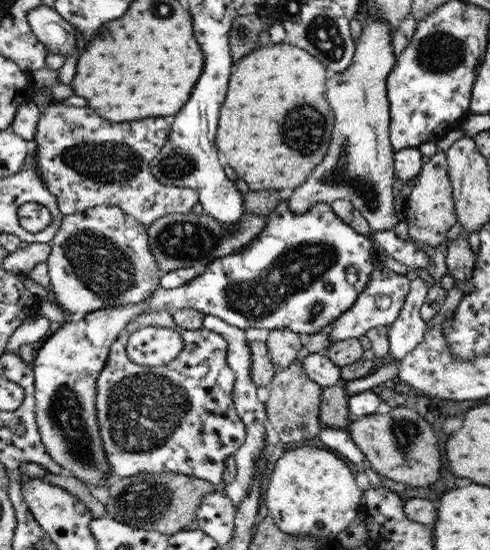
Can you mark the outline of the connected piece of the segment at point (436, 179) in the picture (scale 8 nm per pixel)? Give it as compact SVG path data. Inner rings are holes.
M443 150L427 158L413 184L409 195L407 219L409 237L413 241L423 241L431 246L437 246L445 241L447 231L457 223L457 213L454 209L452 183L446 165L446 155Z

